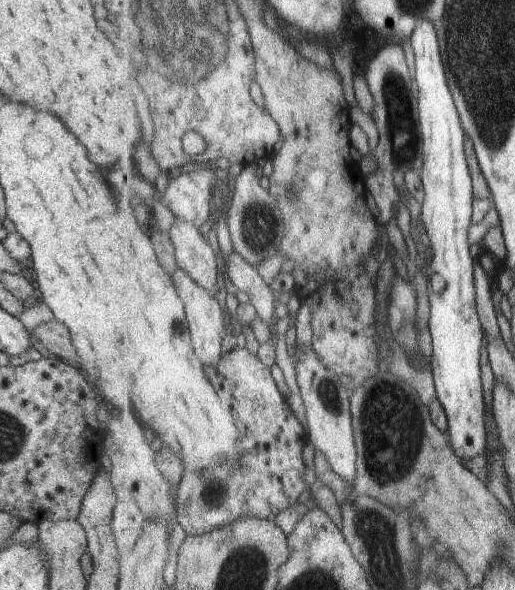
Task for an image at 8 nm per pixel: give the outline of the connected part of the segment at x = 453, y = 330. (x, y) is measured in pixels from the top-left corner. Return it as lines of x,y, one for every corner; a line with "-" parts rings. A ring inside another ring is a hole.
423,18
418,22
417,30
410,38
416,56
416,78
420,89
420,115
423,129
425,155
427,161
423,171
425,201
423,203
422,223
427,227
434,258
431,264
433,279
431,327
435,345
434,364
439,396
451,419
450,433
452,444
464,459
475,459
477,455
486,455
490,447
489,431
487,431
487,397
485,397
485,381
483,381
483,353
487,345
487,332
483,327
479,311
477,276
474,243
471,243
471,227
475,224
475,202
478,194
475,187
474,171
468,154
466,123
463,121
454,88
447,75
446,60
443,59
441,39
437,22

